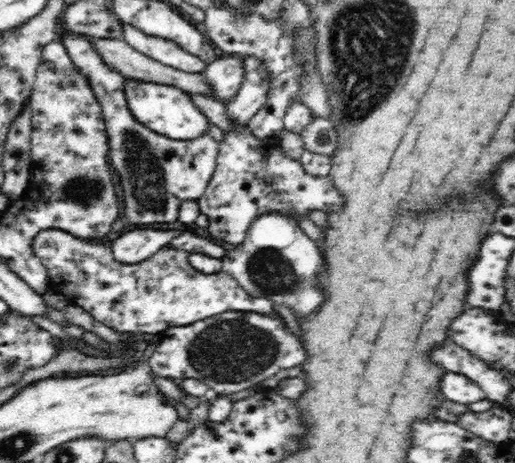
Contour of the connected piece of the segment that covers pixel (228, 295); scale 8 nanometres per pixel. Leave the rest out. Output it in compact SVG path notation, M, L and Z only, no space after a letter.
M57 229L37 234L33 249L40 265L47 267L55 292L121 335L137 333L160 337L169 327L187 326L227 311L276 315L271 299L249 294L223 271L205 274L195 270L189 262L190 253L181 249L164 247L143 262L123 264L114 257L110 246Z

